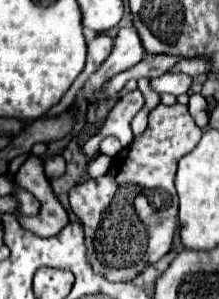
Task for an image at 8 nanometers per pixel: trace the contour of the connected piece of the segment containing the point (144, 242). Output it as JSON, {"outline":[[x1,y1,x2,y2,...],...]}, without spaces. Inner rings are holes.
{"outline":[[160,104,148,114,146,132,114,156,106,176,88,180,70,190,70,208,80,218,86,234,88,262,98,274,112,282,132,280,142,268,170,252,180,226,178,194,174,188,176,164,200,138,202,130,196,128,186,106],[154,202,160,202,160,208,154,208]]}

